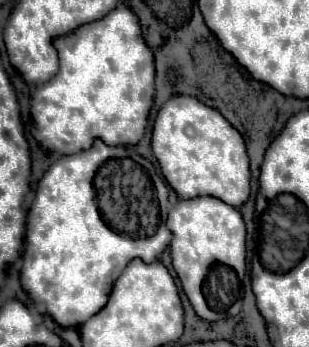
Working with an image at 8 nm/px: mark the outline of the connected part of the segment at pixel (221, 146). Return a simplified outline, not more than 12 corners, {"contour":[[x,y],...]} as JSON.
{"contour":[[193,97],[157,113],[151,151],[181,199],[241,207],[241,135]]}

